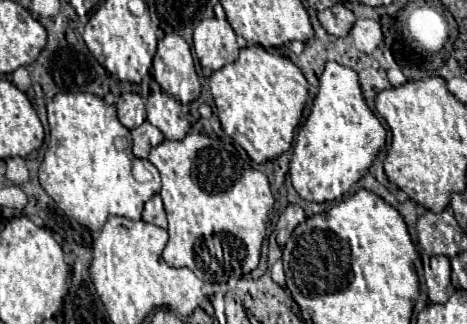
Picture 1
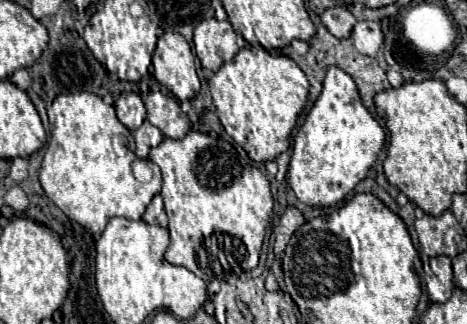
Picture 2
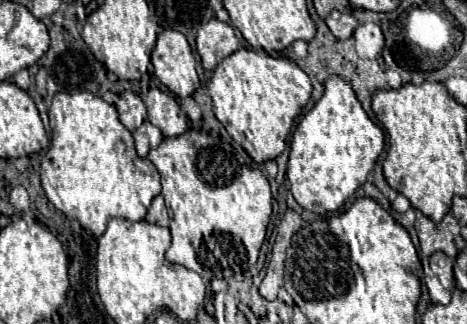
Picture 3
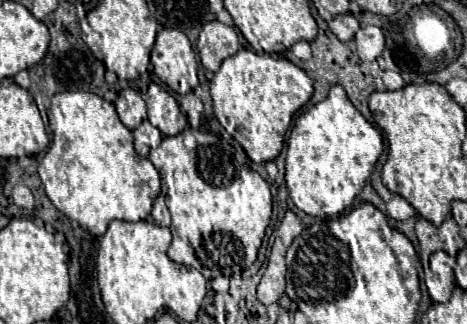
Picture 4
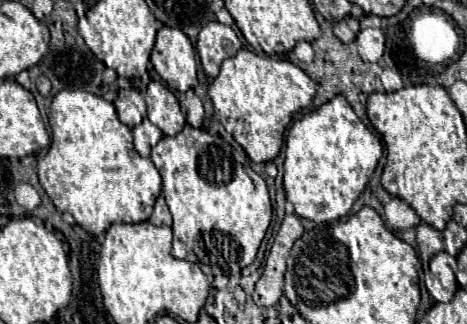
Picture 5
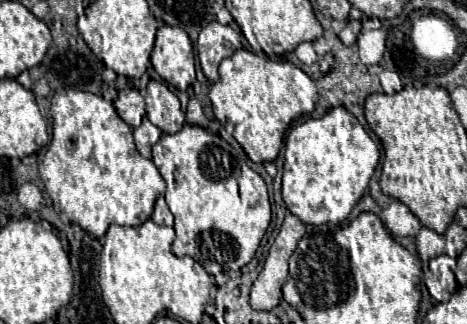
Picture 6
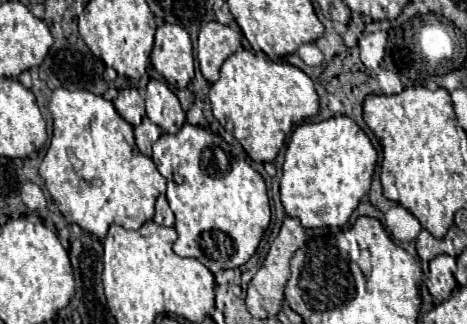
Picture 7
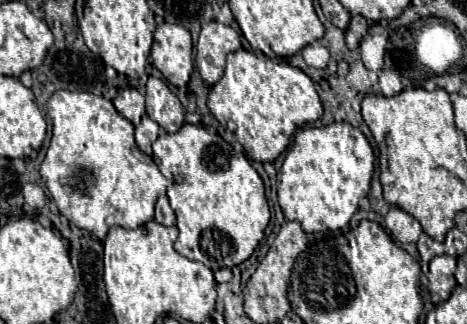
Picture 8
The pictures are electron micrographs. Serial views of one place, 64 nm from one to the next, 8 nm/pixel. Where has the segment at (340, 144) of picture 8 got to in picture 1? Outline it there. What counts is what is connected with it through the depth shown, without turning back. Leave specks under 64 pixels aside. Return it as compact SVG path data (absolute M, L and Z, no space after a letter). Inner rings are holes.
M326 62L318 82L310 116L296 136L290 180L304 200L330 202L342 198L350 186L368 172L386 142L386 128L368 108L358 84L358 74L352 68Z

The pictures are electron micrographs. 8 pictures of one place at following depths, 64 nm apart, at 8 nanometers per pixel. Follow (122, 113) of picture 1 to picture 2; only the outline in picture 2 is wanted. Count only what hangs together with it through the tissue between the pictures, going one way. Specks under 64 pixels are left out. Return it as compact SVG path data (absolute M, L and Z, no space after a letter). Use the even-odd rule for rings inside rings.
M124 92L118 96L118 100L114 102L118 120L128 128L128 130L136 130L144 118L146 118L146 108L144 102L138 94L134 92Z

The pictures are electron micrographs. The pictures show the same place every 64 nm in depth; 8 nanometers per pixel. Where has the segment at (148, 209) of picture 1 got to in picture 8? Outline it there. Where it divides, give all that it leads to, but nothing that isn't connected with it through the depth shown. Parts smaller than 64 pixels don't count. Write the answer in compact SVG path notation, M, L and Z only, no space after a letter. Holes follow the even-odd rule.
M160 196L158 202L156 202L156 216L154 216L154 220L156 220L158 224L164 224L164 226L174 226L174 224L176 224L174 210L170 208L166 196Z

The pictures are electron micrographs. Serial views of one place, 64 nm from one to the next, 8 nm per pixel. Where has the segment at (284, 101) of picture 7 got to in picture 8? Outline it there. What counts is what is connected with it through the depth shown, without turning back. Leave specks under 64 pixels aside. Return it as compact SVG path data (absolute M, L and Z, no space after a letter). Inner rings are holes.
M248 50L228 54L224 76L208 94L208 108L222 126L234 122L236 140L256 162L274 162L288 148L298 128L322 116L314 82L300 68Z

